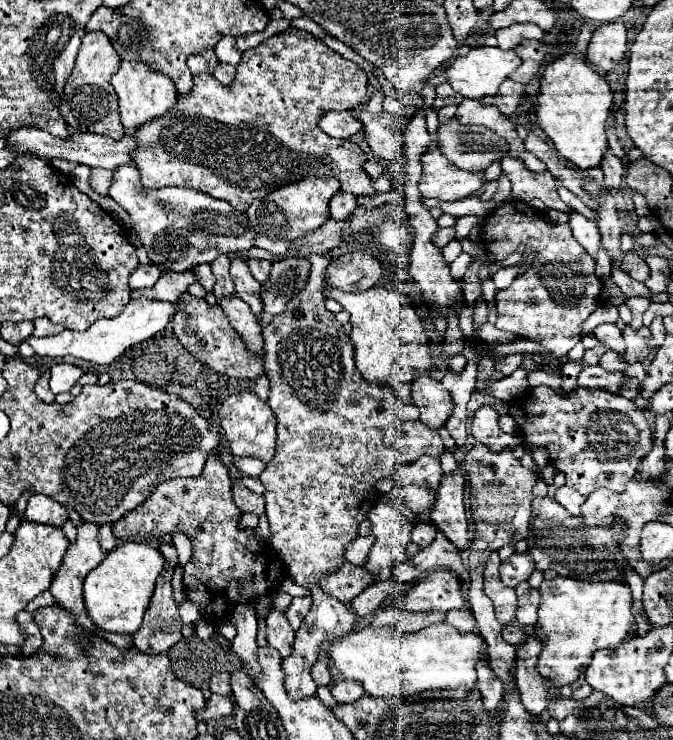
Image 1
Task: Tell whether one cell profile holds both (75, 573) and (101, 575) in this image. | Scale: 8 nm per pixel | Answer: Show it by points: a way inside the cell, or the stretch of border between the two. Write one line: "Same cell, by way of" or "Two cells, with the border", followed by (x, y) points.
Two cells, with the border (97, 627), (87, 613), (83, 597), (83, 583), (88, 572), (94, 570), (98, 564), (104, 561), (107, 552)

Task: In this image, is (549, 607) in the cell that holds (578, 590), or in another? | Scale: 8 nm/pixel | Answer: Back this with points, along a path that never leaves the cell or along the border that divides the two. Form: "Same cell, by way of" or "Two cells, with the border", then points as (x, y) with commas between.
Same cell, by way of (563, 602)

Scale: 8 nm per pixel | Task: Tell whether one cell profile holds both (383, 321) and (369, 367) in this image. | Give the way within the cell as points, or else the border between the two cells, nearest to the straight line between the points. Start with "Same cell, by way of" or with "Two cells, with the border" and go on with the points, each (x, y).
Same cell, by way of (378, 344)

